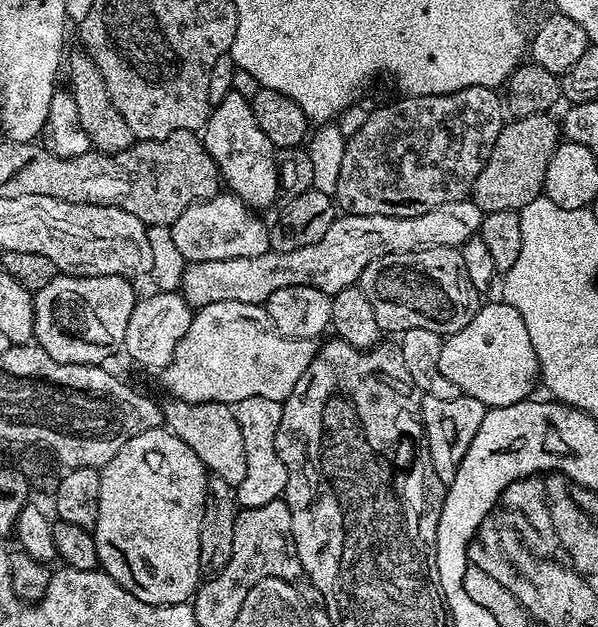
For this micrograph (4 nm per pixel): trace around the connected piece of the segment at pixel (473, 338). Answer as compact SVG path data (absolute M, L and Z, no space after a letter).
M503 302L485 303L462 330L444 340L438 370L458 386L461 394L478 398L485 409L514 406L529 399L532 387L540 380L538 358L526 322L522 322L522 314L514 306Z

